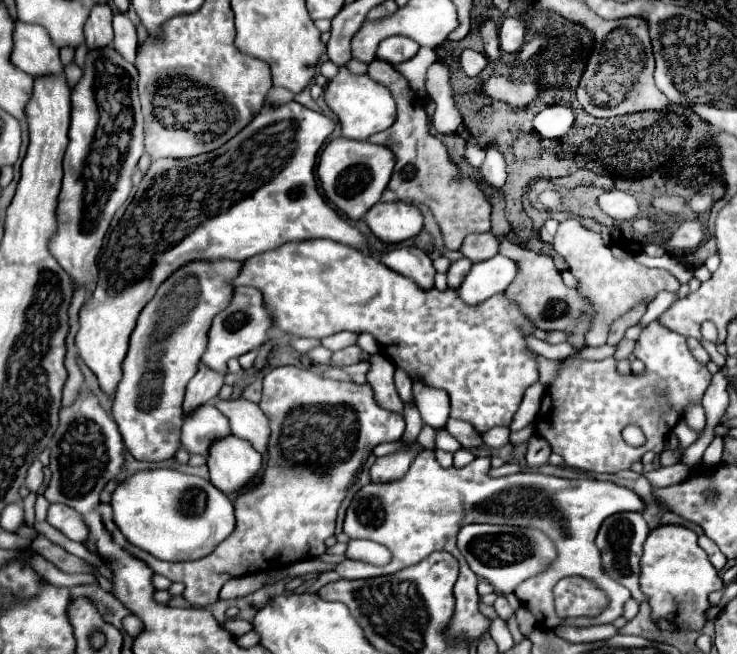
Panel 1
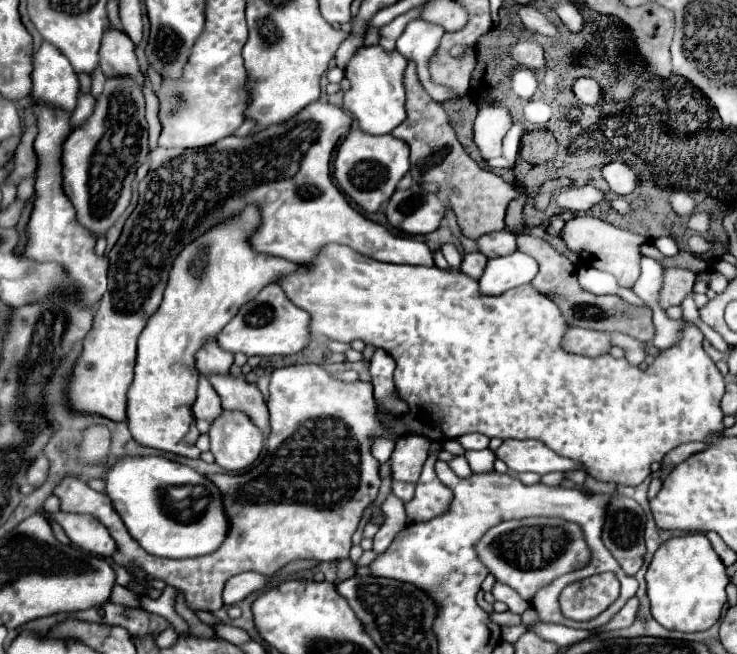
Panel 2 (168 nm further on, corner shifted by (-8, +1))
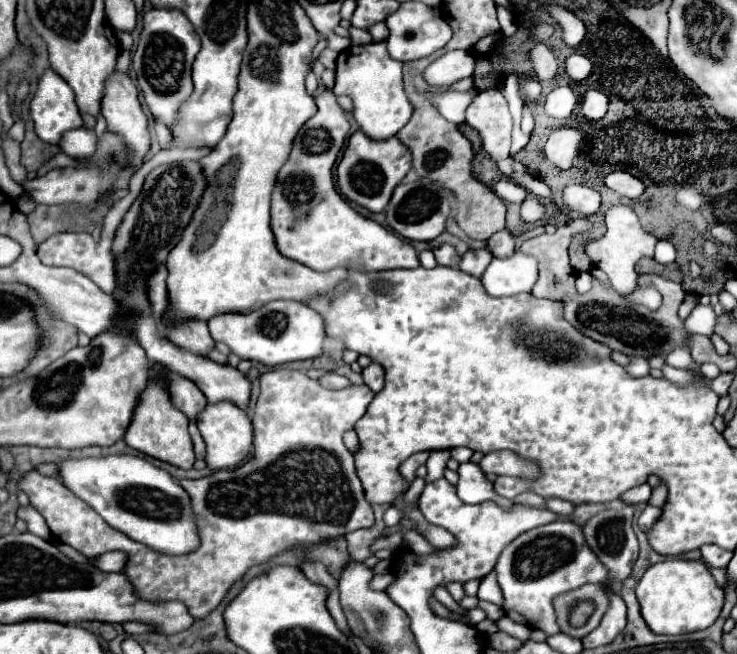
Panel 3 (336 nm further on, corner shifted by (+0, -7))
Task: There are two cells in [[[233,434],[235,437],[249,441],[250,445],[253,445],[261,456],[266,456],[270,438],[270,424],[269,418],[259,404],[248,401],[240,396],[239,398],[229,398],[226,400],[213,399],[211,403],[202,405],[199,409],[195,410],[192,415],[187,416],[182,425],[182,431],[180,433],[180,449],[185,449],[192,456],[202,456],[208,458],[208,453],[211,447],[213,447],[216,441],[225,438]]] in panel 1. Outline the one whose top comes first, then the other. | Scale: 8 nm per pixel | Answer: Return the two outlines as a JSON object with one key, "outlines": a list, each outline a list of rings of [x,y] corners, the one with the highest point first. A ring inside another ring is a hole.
{"outlines":[[[[242,396],[226,400],[215,398],[212,403],[229,419],[230,433],[249,441],[249,444],[265,457],[270,438],[270,424],[259,404]]],[[[212,402],[206,403],[184,420],[180,449],[185,449],[192,456],[208,458],[214,443],[229,435],[229,419]]]]}

